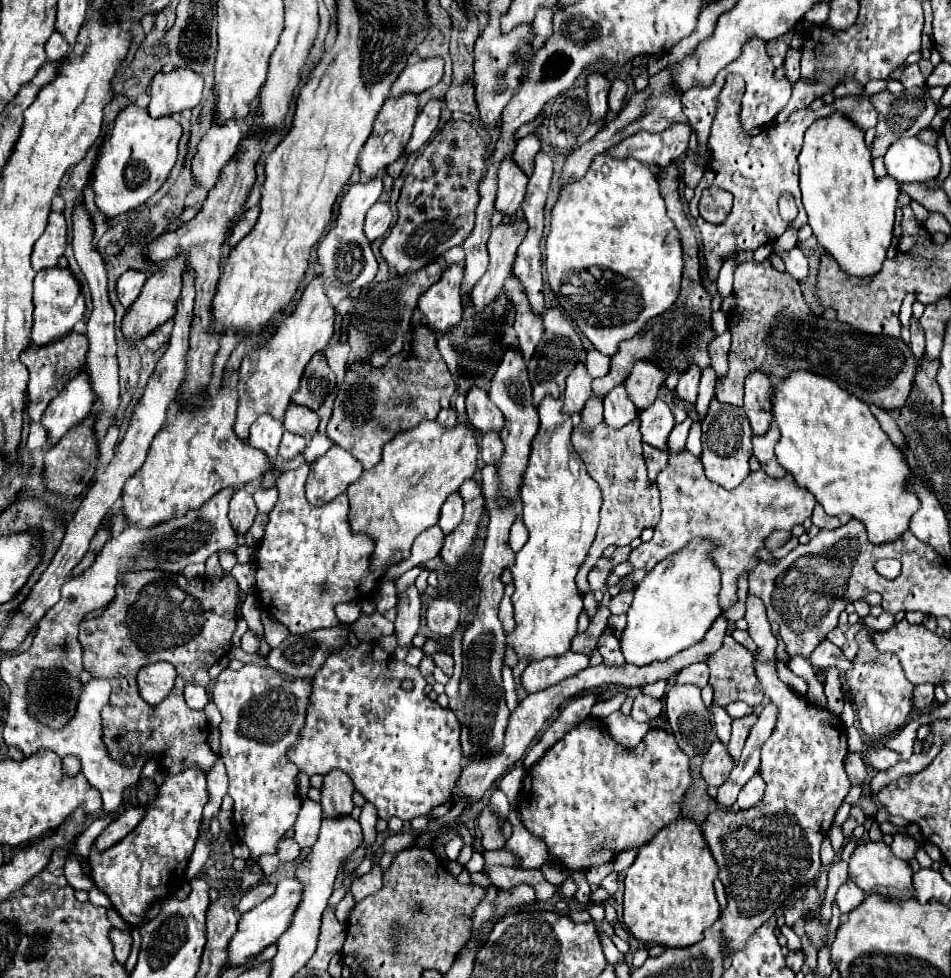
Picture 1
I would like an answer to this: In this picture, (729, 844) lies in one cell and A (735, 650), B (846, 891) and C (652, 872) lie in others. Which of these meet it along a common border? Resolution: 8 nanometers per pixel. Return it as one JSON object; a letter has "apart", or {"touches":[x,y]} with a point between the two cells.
{"A":{"touches":[756,676]},"B":"apart","C":{"touches":[709,849]}}

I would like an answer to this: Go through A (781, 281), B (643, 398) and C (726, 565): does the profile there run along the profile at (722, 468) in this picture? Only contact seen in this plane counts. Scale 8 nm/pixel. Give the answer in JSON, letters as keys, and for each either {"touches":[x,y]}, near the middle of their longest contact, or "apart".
{"A":{"touches":[727,403]},"B":"apart","C":{"touches":[717,482]}}

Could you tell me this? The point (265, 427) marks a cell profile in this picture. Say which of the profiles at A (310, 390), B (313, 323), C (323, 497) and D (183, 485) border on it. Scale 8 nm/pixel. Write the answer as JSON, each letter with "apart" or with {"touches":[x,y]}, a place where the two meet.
{"A":"apart","B":{"touches":[256,419]},"C":"apart","D":{"touches":[260,450]}}

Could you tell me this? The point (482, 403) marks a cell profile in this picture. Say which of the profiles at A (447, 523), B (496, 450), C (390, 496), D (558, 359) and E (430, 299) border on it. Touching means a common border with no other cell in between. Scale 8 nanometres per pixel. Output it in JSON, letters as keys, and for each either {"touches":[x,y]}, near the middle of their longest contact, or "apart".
{"A":"apart","B":{"touches":[489,432]},"C":{"touches":[472,428]},"D":"apart","E":"apart"}

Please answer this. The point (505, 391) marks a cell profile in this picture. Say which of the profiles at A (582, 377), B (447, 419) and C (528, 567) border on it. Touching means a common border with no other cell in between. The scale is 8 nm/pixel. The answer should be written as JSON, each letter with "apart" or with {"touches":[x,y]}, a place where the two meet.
{"A":"apart","B":"apart","C":{"touches":[529,451]}}

